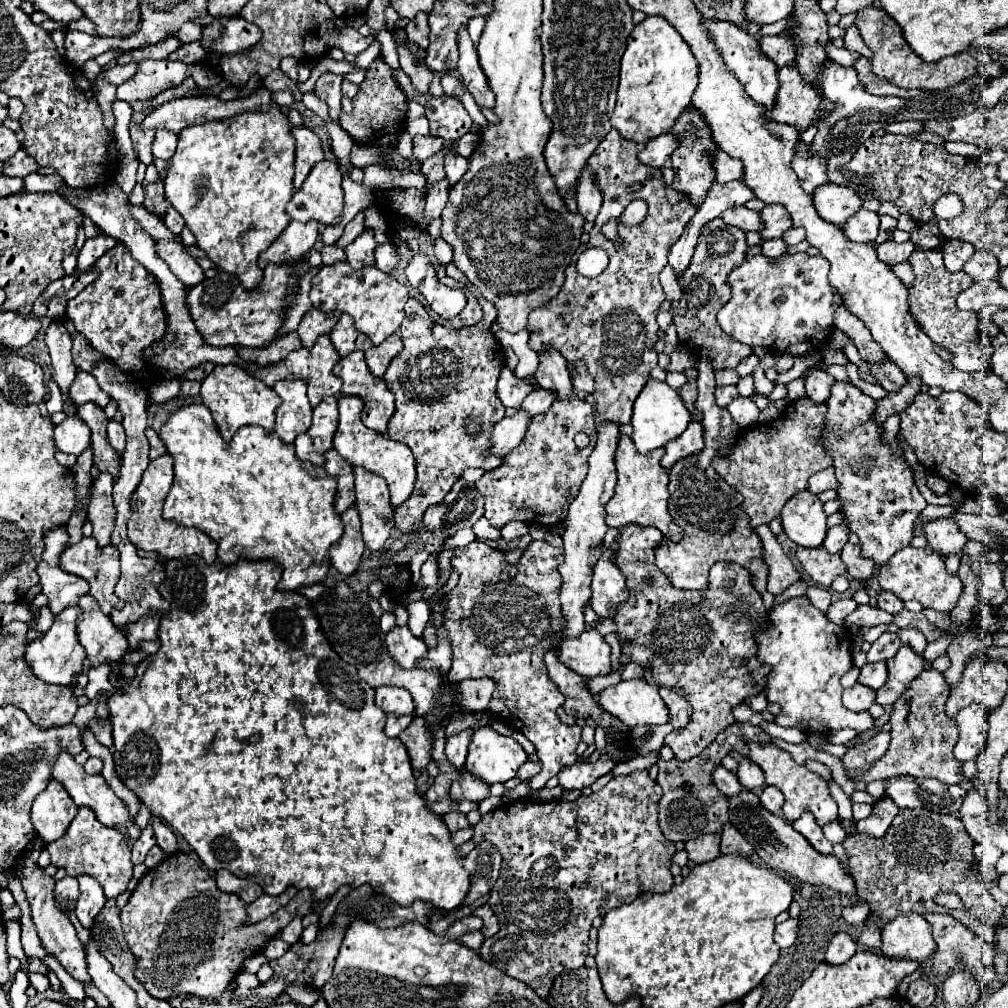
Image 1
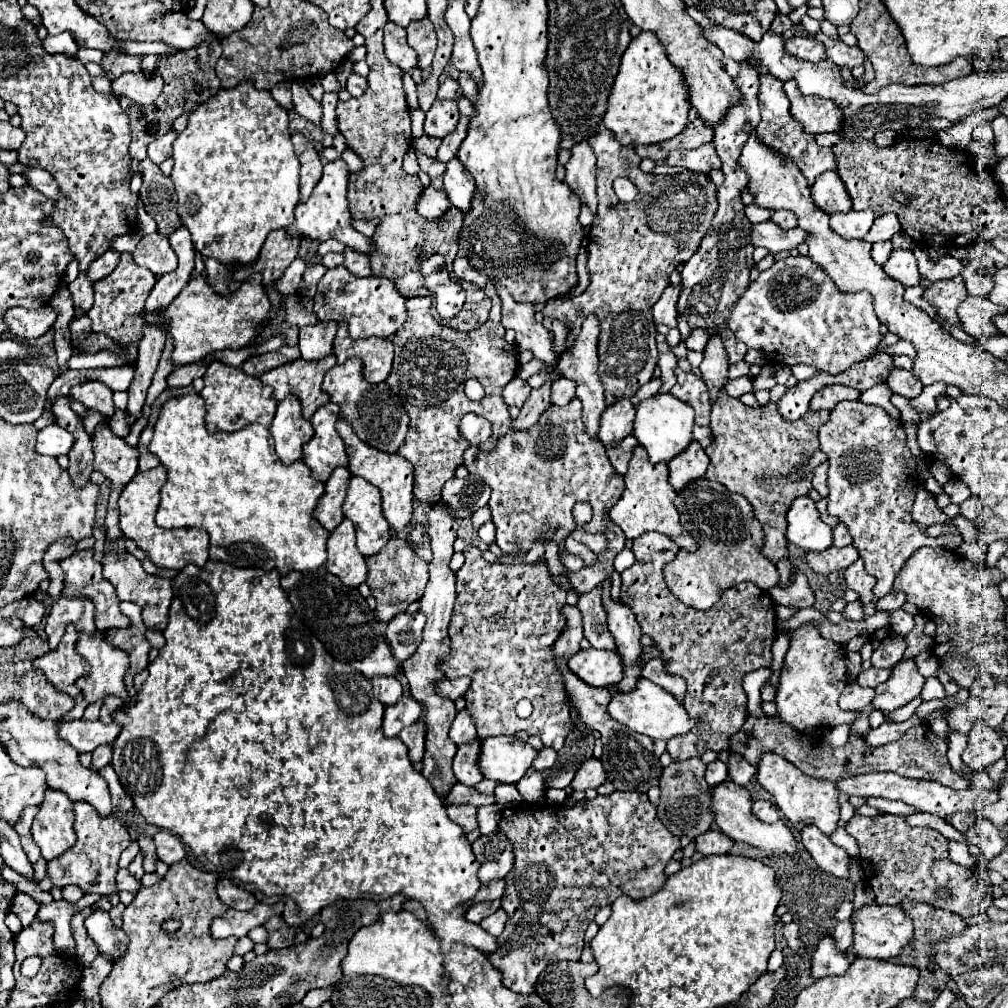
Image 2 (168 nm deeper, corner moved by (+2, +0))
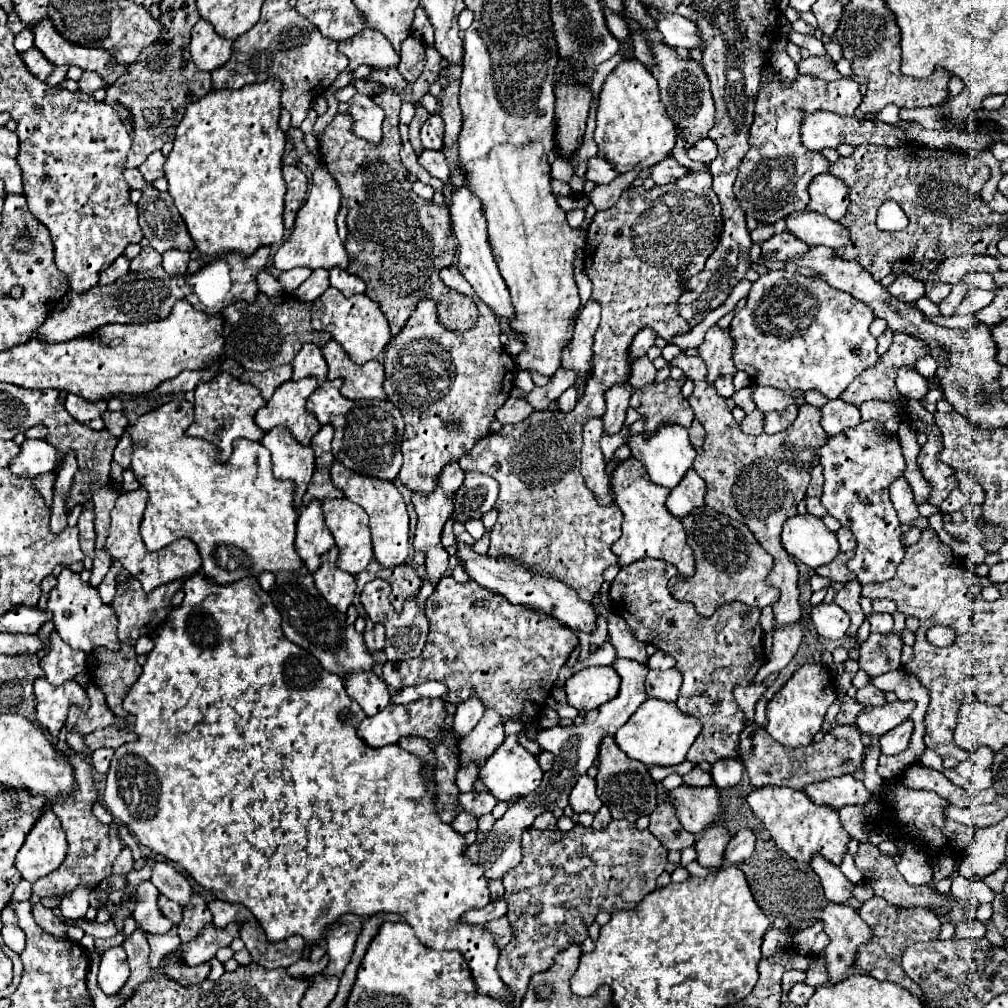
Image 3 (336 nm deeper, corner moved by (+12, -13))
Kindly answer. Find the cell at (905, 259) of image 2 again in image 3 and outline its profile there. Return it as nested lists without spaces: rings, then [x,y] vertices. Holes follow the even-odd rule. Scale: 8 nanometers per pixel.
[[[898,274],[896,280],[888,286],[888,294],[894,296],[896,300],[902,302],[916,302],[918,298],[924,296],[924,282],[916,280],[910,274]]]

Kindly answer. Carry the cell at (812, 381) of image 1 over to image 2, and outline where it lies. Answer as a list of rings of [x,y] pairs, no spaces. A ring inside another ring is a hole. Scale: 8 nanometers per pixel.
[[[828,385],[824,389],[820,389],[812,401],[810,401],[810,409],[812,411],[820,411],[820,409],[826,409],[826,411],[832,411],[840,401],[858,401],[860,399],[860,391],[854,391],[850,387],[844,387],[844,385]]]

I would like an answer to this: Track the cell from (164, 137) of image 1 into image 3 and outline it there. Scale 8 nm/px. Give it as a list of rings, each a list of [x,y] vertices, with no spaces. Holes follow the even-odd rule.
[[[156,150],[138,166],[138,170],[142,172],[144,180],[154,182],[154,180],[164,176],[164,164],[166,164],[166,156],[160,150]]]

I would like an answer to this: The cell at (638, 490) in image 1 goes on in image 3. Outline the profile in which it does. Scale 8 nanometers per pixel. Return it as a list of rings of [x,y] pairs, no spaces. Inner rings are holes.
[[[634,456],[620,462],[618,468],[614,470],[612,490],[614,490],[614,502],[624,514],[622,536],[612,544],[612,552],[620,558],[620,564],[628,566],[642,558],[662,558],[674,564],[682,576],[692,576],[694,556],[692,556],[692,548],[686,544],[684,526],[664,506],[670,490],[664,486],[652,484],[642,464]]]

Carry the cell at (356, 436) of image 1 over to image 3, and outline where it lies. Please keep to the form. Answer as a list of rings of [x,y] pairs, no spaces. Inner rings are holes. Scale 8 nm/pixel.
[[[338,460],[332,462],[330,474],[332,474],[332,482],[346,494],[346,498],[352,500],[354,504],[362,506],[368,512],[370,530],[372,530],[372,544],[374,544],[374,558],[384,568],[404,564],[404,560],[408,558],[408,550],[410,550],[410,544],[408,544],[408,512],[406,512],[406,504],[402,500],[402,494],[398,492],[394,482],[356,474],[356,472],[348,470],[346,466],[342,468],[342,464]]]

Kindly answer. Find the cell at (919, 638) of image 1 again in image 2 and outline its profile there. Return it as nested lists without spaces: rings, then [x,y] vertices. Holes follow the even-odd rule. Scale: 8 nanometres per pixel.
[[[898,609],[898,611],[890,613],[890,627],[892,627],[898,635],[906,637],[906,635],[912,631],[912,627],[914,627],[914,617],[912,617],[910,613],[906,613],[904,609]]]

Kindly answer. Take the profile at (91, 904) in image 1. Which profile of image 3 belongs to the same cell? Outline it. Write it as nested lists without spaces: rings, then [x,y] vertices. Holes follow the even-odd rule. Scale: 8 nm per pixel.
[[[116,946],[116,948],[104,950],[98,966],[98,986],[102,988],[102,992],[116,994],[120,986],[124,986],[128,976],[130,976],[130,970],[128,970],[124,948]]]

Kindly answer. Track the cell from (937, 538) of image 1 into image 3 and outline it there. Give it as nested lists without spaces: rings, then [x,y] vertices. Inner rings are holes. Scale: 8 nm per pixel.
[[[900,478],[900,480],[894,480],[894,482],[892,482],[890,498],[892,498],[892,504],[894,504],[896,512],[898,512],[900,524],[912,526],[914,520],[920,518],[920,514],[918,514],[918,510],[916,510],[916,502],[914,502],[912,488],[910,488],[910,484],[908,484],[906,478]]]

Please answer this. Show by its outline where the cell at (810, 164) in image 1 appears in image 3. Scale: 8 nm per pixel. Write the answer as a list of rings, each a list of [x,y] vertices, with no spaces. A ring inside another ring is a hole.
[[[776,76],[776,82],[760,86],[754,106],[754,122],[750,126],[750,150],[742,160],[738,178],[734,182],[734,194],[746,216],[752,216],[764,224],[774,224],[792,212],[804,210],[810,200],[808,186],[812,178],[828,172],[830,168],[830,162],[822,154],[808,152],[802,146],[800,110],[830,110],[852,116],[862,100],[860,86],[852,78],[824,82],[814,76],[798,76],[788,88],[780,88],[778,82],[780,80]]]

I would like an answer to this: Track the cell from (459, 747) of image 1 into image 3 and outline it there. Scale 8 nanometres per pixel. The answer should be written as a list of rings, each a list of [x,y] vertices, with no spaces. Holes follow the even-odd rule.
[[[466,700],[464,704],[458,706],[456,714],[454,714],[454,736],[462,738],[466,736],[484,716],[484,706],[480,704],[480,700]]]

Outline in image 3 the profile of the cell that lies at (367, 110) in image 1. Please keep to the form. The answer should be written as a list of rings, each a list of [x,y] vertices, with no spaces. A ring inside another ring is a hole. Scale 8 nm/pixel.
[[[380,86],[372,96],[384,112],[382,142],[372,144],[352,132],[354,121],[349,113],[337,113],[320,136],[322,162],[342,192],[342,206],[348,208],[346,252],[350,258],[348,272],[366,282],[366,294],[382,304],[388,316],[392,336],[400,332],[404,320],[414,312],[420,298],[436,302],[438,320],[454,332],[468,332],[478,320],[478,308],[472,298],[448,288],[440,282],[438,272],[452,264],[456,254],[456,238],[450,230],[448,206],[436,206],[412,192],[406,182],[406,168],[400,160],[398,112],[402,98],[390,86]]]

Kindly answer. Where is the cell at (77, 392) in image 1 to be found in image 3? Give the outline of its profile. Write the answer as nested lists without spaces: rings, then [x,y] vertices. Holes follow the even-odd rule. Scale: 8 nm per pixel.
[[[68,394],[66,402],[64,402],[68,414],[72,414],[78,422],[88,424],[94,430],[102,430],[104,428],[104,420],[102,420],[102,412],[106,410],[106,400],[96,400],[96,402],[88,402],[78,394]]]

